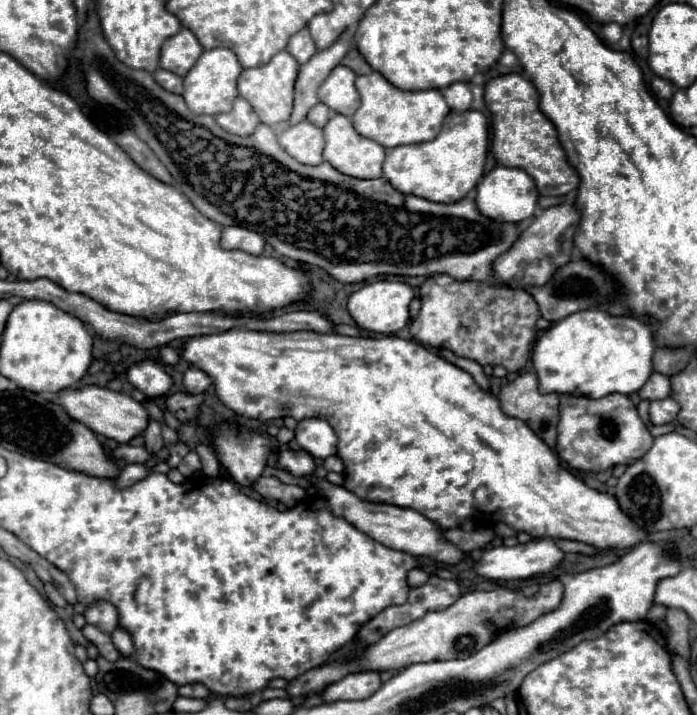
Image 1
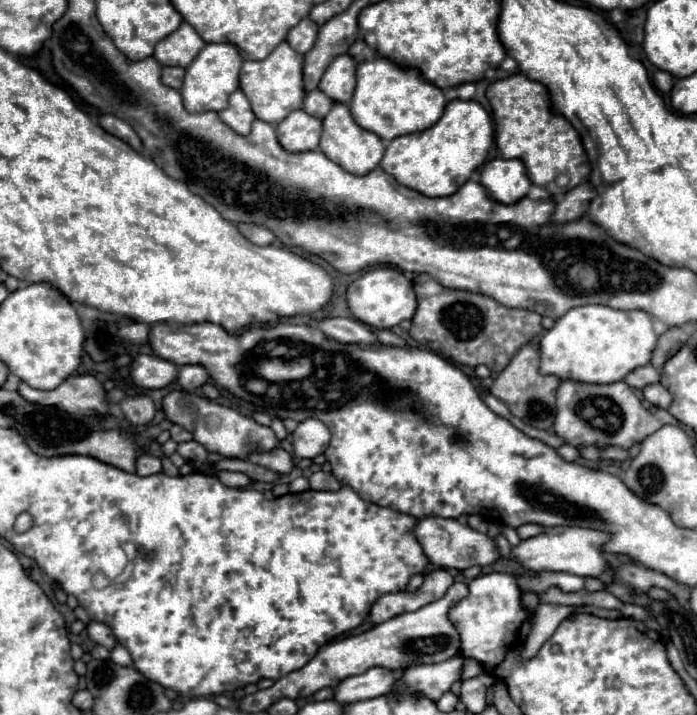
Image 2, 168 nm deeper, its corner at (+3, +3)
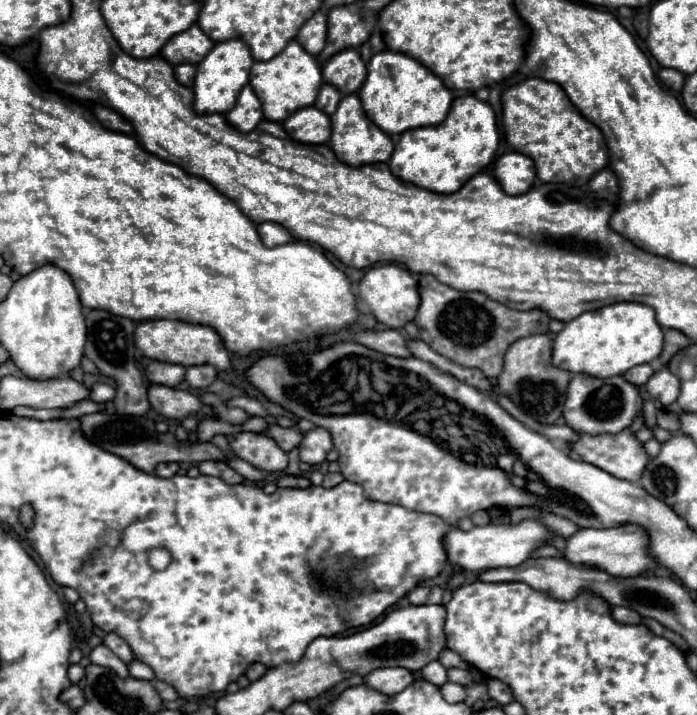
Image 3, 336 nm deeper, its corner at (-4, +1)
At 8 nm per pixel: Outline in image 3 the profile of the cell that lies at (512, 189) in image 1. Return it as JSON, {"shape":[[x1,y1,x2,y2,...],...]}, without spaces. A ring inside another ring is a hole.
{"shape":[[510,151,496,161,494,177,500,179,500,185,508,191,508,195,520,195,534,185,536,167,524,153]]}

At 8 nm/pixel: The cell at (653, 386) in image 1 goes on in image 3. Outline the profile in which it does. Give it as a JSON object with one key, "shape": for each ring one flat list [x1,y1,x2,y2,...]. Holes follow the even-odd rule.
{"shape":[[644,363,644,365,636,365,636,367,628,369,622,377,624,377,628,383,632,383,632,385,644,385,644,383,650,379,652,371,654,371,654,369,652,369,648,363]]}

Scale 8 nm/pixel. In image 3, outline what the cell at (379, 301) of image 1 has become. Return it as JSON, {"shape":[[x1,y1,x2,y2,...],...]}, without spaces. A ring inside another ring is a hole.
{"shape":[[394,263,388,265,376,265,370,267,366,271,366,275,360,279,358,285,358,297,360,301,372,311,372,315,388,325,388,327,404,327,406,323,410,323,418,311,420,305,420,297,418,297,418,283,414,281,412,273,404,267,398,267]]}

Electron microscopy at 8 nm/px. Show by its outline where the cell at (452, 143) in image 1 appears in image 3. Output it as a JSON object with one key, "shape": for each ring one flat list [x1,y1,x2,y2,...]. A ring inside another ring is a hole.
{"shape":[[464,95,452,101,448,117,440,125,404,131,388,165,392,167,392,173,406,183,414,183,436,193,452,193,492,161,498,141,500,135,494,109,474,95]]}

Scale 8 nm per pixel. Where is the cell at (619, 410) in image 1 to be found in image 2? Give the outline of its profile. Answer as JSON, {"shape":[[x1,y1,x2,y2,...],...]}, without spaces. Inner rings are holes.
{"shape":[[561,381,557,389,557,419,553,429,565,443,577,449,583,449,587,445,605,445,605,447,615,445,629,449,631,445,653,435,663,425,681,425,681,423,665,409,657,409,655,413,649,413,641,405,633,389,623,381,609,385]]}

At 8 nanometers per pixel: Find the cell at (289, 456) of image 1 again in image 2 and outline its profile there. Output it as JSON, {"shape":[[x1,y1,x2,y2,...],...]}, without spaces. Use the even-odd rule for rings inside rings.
{"shape":[[275,447,273,451,253,453,253,455,249,457,249,461,251,461,251,463,257,463,257,465,263,465,263,467,275,471,275,473,281,473,281,475,283,475,283,473,291,473,291,469,293,469,293,459,291,459,291,455,289,455,285,449,281,449,281,447]]}

